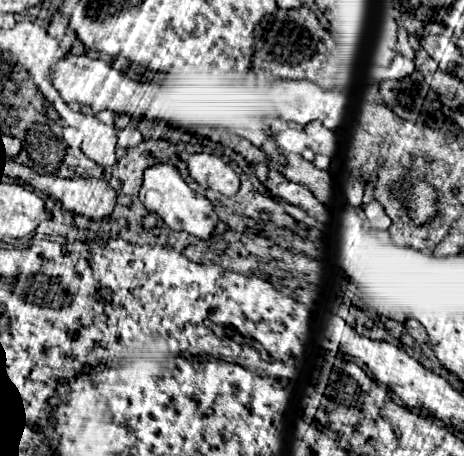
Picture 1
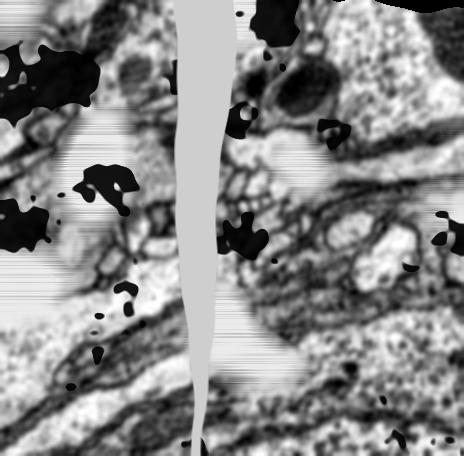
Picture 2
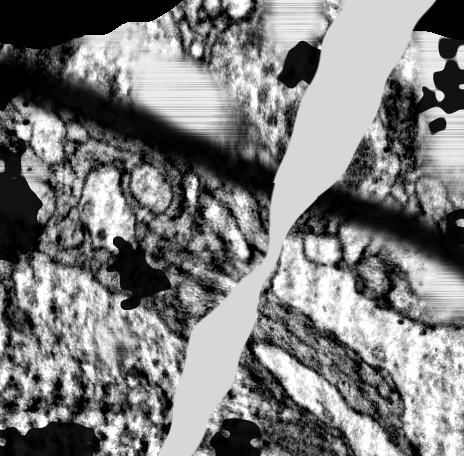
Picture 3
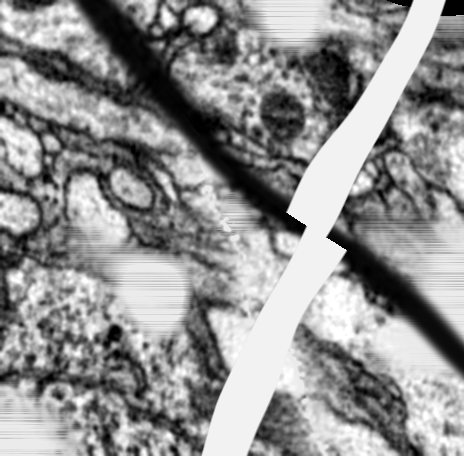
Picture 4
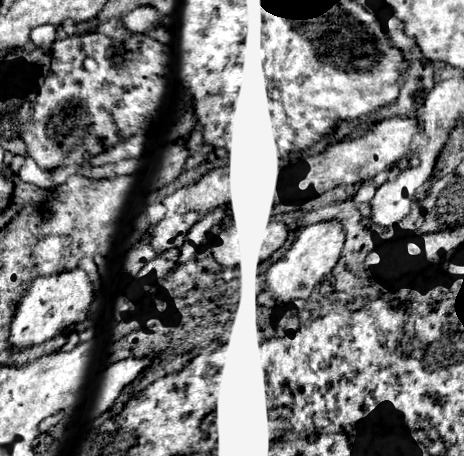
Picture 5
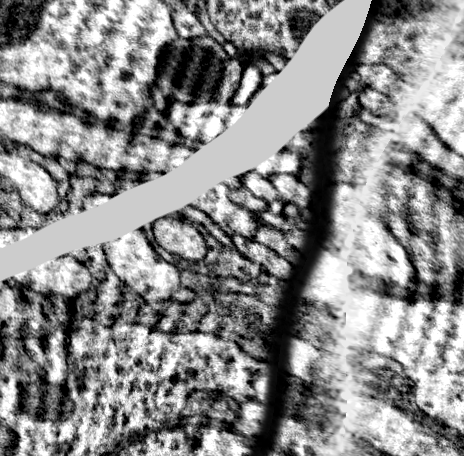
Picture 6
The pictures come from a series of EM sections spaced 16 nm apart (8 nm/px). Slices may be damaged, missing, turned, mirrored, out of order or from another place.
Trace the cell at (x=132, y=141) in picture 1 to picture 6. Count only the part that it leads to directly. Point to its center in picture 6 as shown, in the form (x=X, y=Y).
(x=56, y=172)

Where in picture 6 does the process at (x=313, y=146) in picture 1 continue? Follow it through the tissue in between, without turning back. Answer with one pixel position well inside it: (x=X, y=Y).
(x=260, y=188)

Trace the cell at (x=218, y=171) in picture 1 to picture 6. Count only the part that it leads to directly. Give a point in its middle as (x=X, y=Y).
(x=177, y=239)

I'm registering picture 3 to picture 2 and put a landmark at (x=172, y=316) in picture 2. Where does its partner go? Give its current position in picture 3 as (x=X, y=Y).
(x=302, y=324)

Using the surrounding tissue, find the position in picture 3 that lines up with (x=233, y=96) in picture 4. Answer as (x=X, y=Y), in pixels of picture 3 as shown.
(x=261, y=94)

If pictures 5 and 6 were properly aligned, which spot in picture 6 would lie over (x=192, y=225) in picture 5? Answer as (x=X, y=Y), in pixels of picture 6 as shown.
(x=209, y=214)

